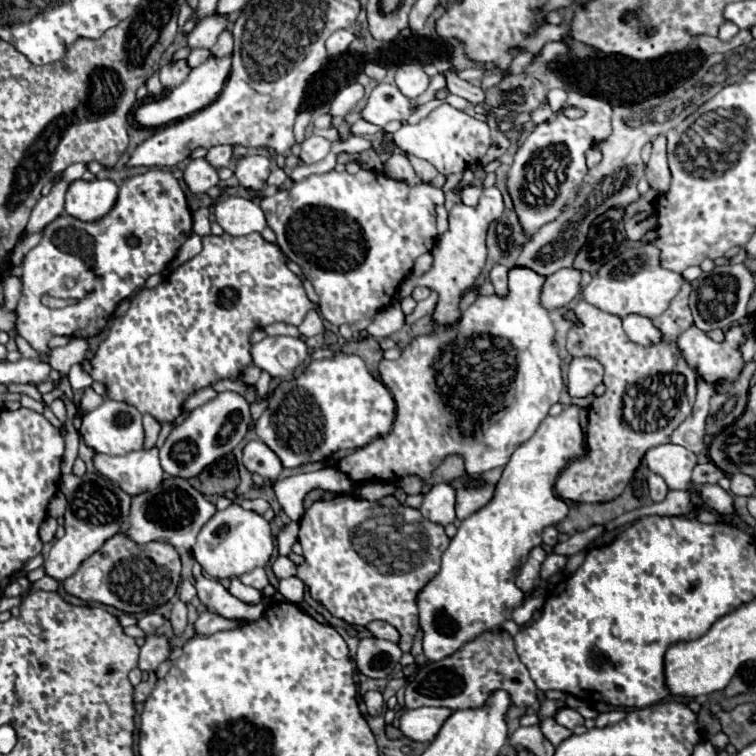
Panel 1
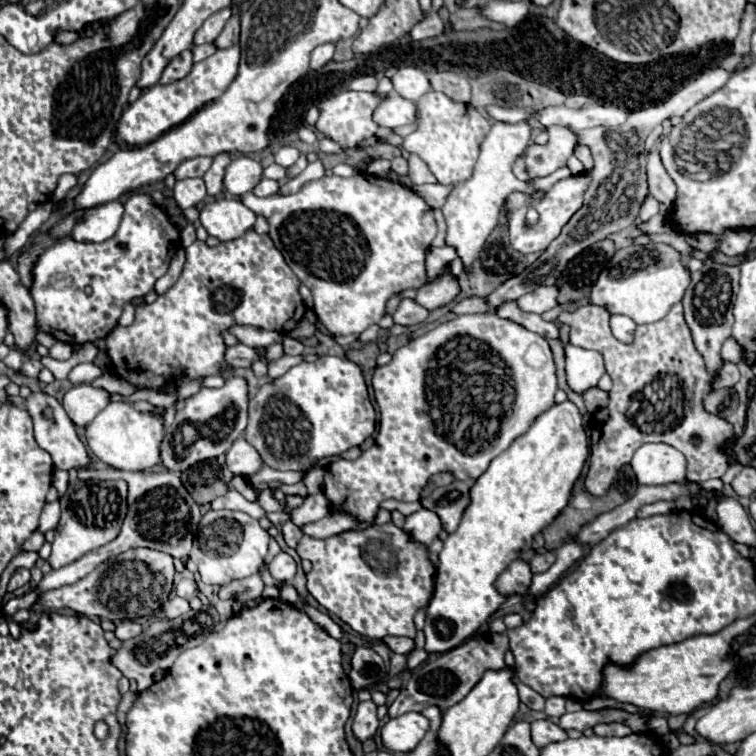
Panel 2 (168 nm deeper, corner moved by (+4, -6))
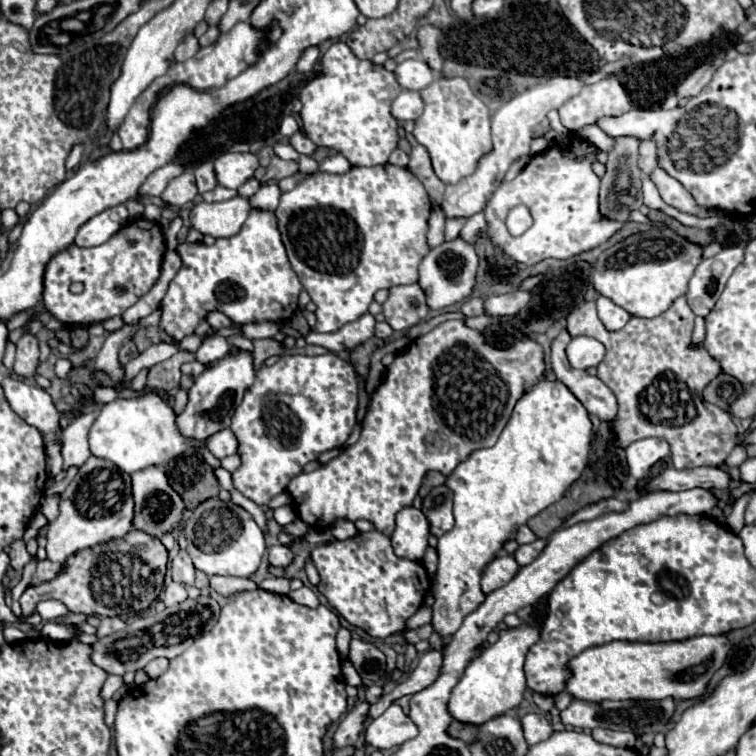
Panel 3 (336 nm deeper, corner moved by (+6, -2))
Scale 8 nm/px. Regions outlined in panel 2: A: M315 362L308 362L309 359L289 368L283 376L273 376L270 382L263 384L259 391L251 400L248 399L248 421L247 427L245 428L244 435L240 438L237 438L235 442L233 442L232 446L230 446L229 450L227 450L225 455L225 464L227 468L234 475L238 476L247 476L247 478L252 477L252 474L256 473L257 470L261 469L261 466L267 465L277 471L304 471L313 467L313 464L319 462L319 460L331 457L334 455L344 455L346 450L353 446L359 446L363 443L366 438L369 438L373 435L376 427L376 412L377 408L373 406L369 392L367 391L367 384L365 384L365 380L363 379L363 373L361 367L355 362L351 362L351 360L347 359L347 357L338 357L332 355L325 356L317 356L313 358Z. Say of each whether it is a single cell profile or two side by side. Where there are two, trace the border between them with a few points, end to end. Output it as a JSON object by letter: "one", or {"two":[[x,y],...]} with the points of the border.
{"A":{"two":[[243,435],[244,439],[258,453],[260,460],[264,464]]}}

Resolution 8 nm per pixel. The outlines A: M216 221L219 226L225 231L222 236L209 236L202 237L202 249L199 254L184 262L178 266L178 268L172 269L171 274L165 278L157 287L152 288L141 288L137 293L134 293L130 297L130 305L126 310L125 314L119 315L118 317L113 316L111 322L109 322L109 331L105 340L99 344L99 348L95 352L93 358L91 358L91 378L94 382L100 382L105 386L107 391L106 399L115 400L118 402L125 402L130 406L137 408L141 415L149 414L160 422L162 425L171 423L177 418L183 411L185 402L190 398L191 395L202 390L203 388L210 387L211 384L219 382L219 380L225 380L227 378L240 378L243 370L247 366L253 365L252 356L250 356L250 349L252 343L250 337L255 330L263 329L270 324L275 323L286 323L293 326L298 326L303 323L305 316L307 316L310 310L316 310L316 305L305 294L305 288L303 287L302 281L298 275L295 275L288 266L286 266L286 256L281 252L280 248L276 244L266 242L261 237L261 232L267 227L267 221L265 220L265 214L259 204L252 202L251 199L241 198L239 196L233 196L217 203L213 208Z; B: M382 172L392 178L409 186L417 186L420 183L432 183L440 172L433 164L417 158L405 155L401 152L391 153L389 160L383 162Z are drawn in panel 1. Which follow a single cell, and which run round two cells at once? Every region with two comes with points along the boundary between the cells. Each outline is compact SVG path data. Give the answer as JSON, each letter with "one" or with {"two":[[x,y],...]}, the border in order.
{"A":{"two":[[225,233],[230,235],[244,235],[251,232],[260,233]]},"B":{"two":[[408,155],[407,158],[410,165],[422,182]]}}

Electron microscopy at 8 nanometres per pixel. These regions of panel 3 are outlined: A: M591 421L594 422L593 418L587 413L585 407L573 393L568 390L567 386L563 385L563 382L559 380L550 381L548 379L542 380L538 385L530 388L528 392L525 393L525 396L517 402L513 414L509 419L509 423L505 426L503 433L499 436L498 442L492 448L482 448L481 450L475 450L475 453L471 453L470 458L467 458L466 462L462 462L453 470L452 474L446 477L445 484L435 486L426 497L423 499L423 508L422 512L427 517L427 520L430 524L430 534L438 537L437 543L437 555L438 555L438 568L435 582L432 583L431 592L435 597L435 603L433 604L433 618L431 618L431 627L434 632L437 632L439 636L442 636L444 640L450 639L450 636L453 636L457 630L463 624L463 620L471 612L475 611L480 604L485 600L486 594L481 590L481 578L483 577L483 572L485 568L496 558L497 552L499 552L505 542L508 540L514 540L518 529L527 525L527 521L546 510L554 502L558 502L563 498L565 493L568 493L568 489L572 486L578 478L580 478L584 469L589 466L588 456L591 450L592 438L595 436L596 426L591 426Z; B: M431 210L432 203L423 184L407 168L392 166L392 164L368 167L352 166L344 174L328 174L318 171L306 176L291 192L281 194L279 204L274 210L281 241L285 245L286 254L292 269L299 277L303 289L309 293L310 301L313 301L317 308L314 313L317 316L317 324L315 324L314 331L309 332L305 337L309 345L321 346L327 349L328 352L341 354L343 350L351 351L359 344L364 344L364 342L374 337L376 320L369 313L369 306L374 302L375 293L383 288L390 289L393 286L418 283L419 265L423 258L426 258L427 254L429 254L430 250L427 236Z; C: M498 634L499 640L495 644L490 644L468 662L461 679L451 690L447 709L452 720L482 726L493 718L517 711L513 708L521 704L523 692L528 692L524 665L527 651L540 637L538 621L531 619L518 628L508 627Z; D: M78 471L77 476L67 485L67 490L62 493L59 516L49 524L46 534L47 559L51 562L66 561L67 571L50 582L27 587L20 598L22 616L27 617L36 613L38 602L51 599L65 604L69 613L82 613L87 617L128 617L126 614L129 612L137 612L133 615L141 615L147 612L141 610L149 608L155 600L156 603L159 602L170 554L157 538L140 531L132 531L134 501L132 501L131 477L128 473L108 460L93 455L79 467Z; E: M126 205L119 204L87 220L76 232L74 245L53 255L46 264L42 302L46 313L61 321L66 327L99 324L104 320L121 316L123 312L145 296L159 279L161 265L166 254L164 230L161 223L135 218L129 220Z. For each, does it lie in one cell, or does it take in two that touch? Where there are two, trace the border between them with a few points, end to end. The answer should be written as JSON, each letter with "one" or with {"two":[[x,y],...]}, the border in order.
{"A":{"two":[[446,484],[452,492],[454,523],[451,529],[438,537]]},"B":{"two":[[368,313],[363,313],[353,321],[344,323],[335,331],[314,331]]},"C":"one","D":{"two":[[131,531],[120,537],[114,537],[76,551],[66,560]]},"E":{"two":[[128,222],[103,243],[89,247],[74,245]]}}

